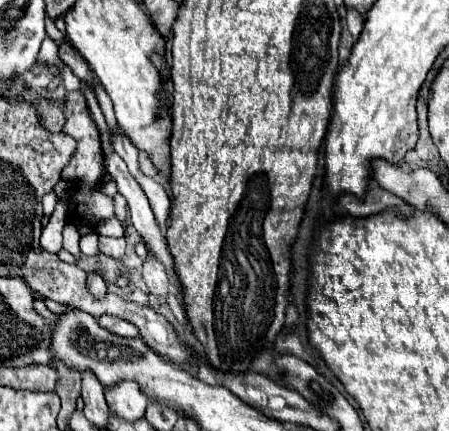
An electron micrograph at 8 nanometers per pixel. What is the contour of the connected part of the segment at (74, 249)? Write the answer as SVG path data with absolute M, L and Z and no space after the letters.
M67 224L67 226L65 226L65 230L63 230L63 248L65 248L67 252L71 252L71 254L75 256L75 260L79 260L79 258L81 258L79 238L81 238L81 234L77 232L75 224Z

